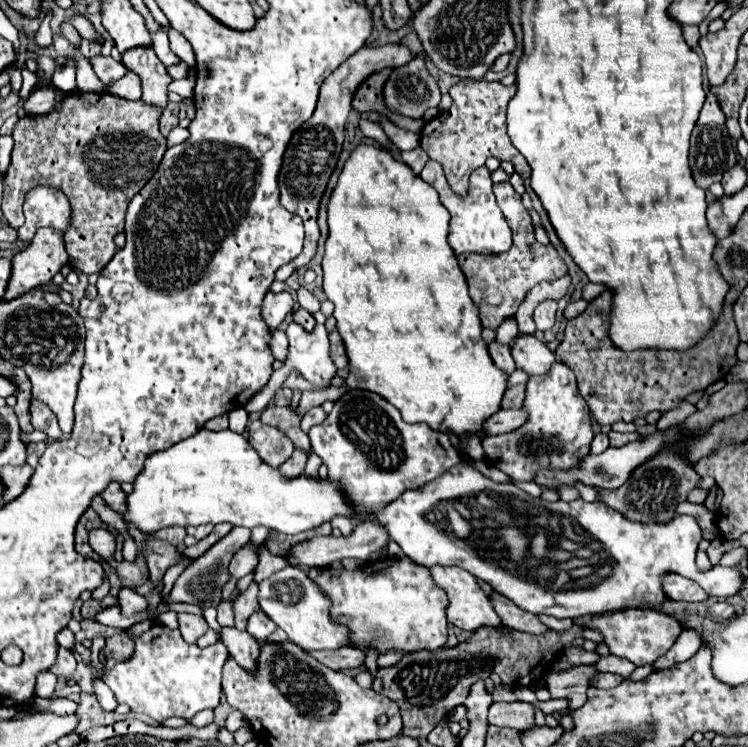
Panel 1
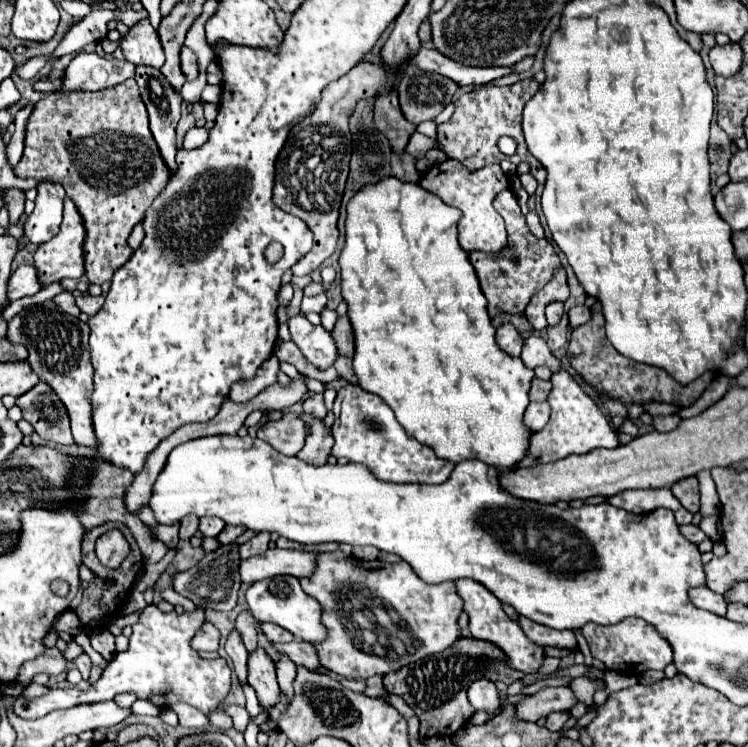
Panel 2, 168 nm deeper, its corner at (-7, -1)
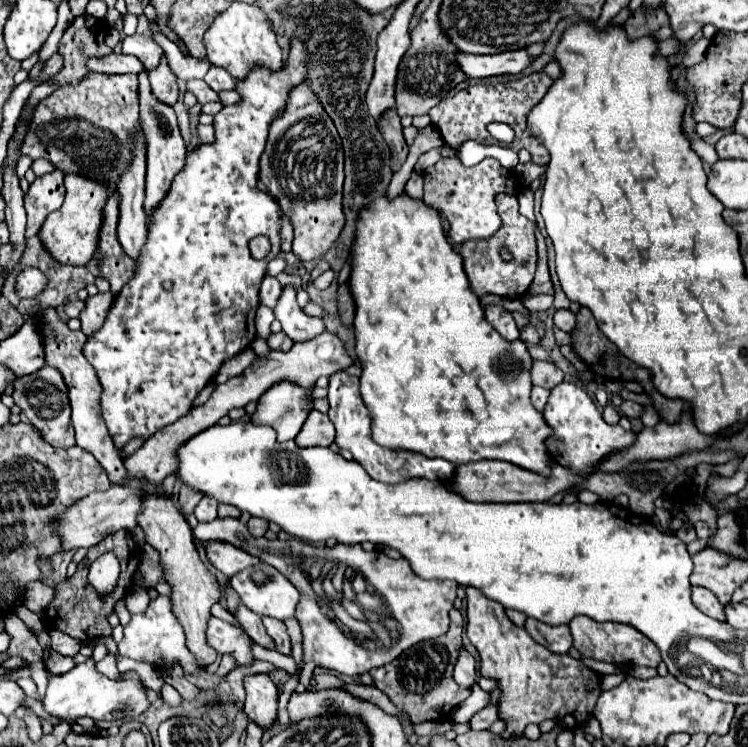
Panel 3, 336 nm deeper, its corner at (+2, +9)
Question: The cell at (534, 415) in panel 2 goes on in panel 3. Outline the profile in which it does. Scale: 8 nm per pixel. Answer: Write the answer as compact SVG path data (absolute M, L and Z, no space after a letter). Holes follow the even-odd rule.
M533 386L533 390L531 390L531 402L533 402L535 410L541 412L543 406L545 406L545 402L547 402L547 398L549 398L549 390L545 390L541 386Z

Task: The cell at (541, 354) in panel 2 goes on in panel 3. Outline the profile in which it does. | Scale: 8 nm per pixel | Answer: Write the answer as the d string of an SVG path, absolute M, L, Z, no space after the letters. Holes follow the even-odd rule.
M525 326L523 330L521 330L521 336L519 336L519 340L521 342L525 342L527 346L537 346L539 344L539 334L537 334L537 330L535 330L535 326Z

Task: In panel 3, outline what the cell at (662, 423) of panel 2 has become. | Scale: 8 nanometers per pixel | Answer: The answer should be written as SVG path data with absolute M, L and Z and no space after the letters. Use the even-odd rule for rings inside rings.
M623 402L623 404L619 406L619 412L621 412L623 416L627 416L627 418L639 418L639 416L643 414L643 406L637 404L637 402Z

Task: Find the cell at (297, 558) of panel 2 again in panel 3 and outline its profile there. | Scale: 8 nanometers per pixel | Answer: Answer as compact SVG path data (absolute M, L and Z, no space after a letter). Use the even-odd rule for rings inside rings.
M209 542L207 544L207 558L209 562L221 570L225 576L233 576L245 568L257 566L261 560L253 558L249 552L233 546L233 544L225 544L225 542Z

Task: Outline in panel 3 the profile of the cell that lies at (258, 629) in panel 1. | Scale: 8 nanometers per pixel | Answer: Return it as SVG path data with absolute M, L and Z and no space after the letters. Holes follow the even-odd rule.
M267 616L263 618L263 624L265 624L269 636L275 640L277 650L283 654L291 654L291 644L289 644L289 634L287 634L285 624L277 618L267 618Z

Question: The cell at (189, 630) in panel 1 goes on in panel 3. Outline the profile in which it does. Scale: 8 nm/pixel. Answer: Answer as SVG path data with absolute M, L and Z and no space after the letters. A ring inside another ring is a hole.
M209 618L207 642L221 654L233 654L239 664L251 664L251 638L243 632L241 626L227 624L219 618Z

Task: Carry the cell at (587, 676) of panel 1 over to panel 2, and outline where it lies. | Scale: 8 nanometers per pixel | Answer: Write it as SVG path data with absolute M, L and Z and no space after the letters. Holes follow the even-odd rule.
M542 688L536 694L520 700L514 706L514 714L518 720L538 722L540 718L546 718L550 712L570 710L576 702L578 700L574 700L570 688Z

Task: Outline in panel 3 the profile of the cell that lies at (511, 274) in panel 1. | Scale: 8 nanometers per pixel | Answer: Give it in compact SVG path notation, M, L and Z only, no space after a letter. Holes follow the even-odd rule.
M497 194L495 198L499 216L503 220L503 226L487 240L469 240L459 246L459 254L463 256L463 266L471 284L471 290L481 298L485 294L499 294L503 298L521 298L535 276L535 264L537 264L537 224L527 220L519 214L517 196L511 194ZM501 250L507 250L513 258L503 260Z

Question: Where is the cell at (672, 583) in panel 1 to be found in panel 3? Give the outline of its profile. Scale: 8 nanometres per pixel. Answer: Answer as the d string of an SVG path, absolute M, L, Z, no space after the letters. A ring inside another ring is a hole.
M691 586L691 598L693 598L693 604L707 616L725 620L723 606L721 606L721 602L717 602L717 596L711 590L705 590L703 586Z

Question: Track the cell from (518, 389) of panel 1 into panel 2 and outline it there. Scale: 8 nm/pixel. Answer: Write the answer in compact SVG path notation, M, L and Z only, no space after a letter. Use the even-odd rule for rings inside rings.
M534 378L532 380L532 388L530 388L530 398L534 402L544 402L548 398L552 390L552 382L550 380L540 380L540 378Z

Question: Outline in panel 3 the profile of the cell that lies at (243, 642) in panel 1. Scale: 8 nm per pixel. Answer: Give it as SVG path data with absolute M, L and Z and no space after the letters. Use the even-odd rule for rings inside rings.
M269 674L245 676L245 714L261 728L269 728L275 722L279 692L271 682Z

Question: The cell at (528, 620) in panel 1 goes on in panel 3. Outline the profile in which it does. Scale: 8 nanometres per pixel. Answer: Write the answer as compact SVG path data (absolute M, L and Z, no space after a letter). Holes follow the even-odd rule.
M527 618L525 620L525 630L529 632L529 636L535 638L535 642L543 644L545 648L549 648L551 652L557 652L557 654L565 654L573 644L573 638L569 634L567 624L549 626L549 624L537 622L533 618Z

